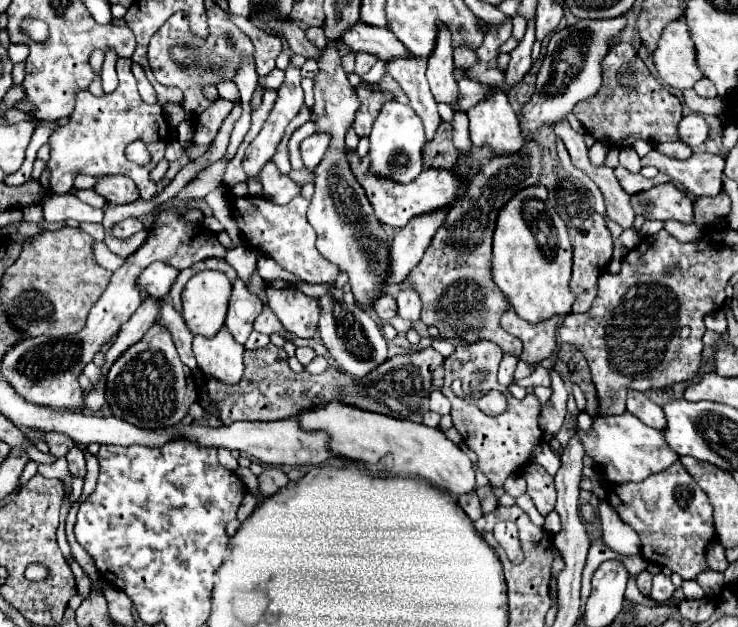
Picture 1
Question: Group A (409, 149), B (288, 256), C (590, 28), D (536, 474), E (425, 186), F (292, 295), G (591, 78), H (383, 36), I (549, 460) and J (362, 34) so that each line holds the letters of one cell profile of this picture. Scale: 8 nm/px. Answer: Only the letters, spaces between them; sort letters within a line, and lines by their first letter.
A
B
C G
D
E
F
H J
I

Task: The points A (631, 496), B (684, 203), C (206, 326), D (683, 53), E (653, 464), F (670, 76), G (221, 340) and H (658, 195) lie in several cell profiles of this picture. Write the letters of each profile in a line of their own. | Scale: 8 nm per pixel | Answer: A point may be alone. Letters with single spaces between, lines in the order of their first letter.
A
B H
C
D F
E
G

